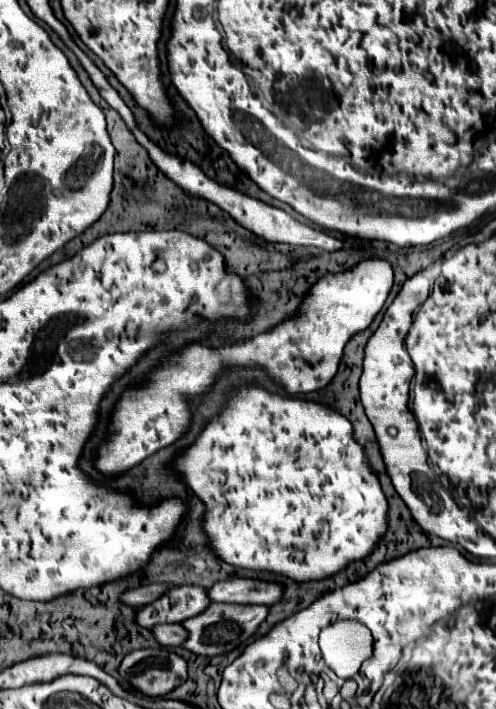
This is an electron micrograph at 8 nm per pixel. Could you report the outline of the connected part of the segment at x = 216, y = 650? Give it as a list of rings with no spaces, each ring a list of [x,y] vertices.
[[[211,604],[203,610],[203,614],[197,614],[193,618],[187,618],[187,622],[183,622],[183,628],[187,630],[187,640],[181,646],[193,652],[195,656],[205,656],[205,658],[225,654],[233,650],[235,646],[239,646],[241,642],[245,642],[249,636],[253,636],[259,624],[265,620],[265,616],[267,616],[267,606],[215,606]]]

